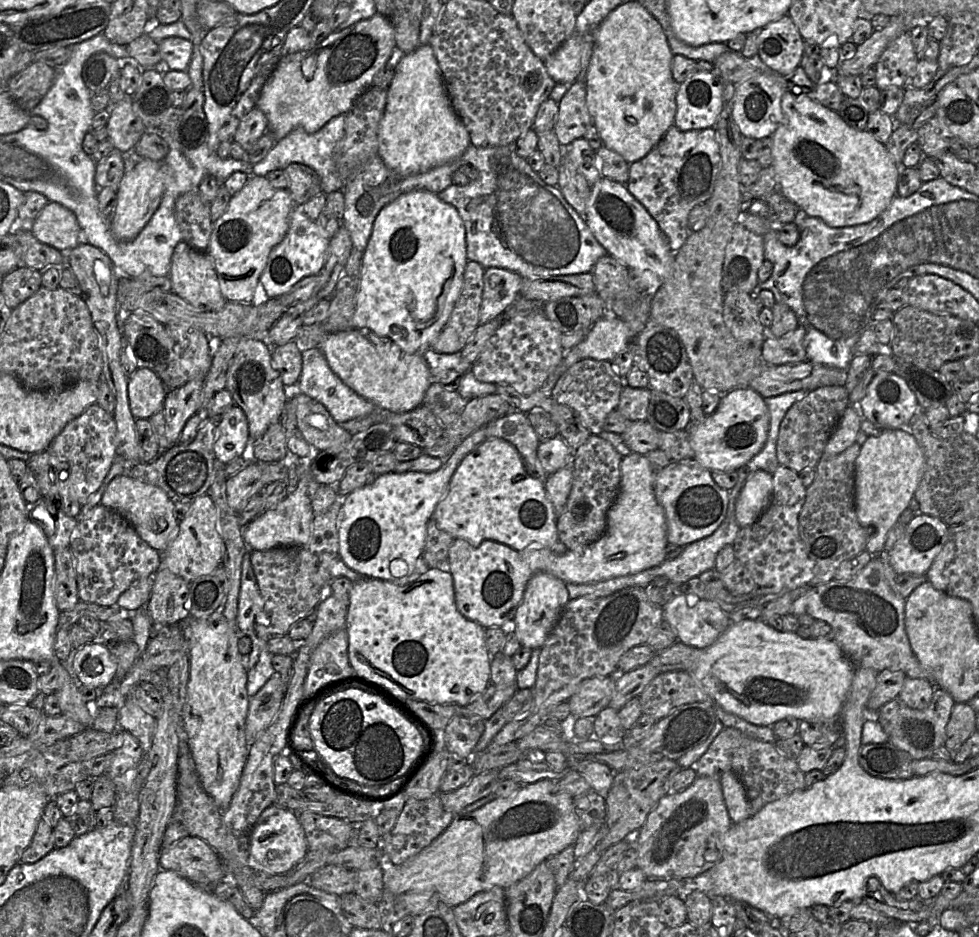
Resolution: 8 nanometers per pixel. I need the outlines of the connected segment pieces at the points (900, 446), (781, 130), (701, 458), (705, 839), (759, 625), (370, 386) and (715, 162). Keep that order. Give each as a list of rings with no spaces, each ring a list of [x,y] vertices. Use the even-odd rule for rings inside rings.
[[[908,429],[885,430],[879,436],[869,436],[861,447],[855,463],[855,512],[864,529],[869,526],[874,528],[874,533],[868,537],[866,544],[866,551],[870,554],[878,555],[883,551],[887,534],[908,508],[923,476],[924,467],[923,450]]]
[[[788,89],[781,101],[783,120],[776,131],[771,136],[773,141],[772,147],[772,166],[775,169],[777,182],[780,185],[783,195],[798,206],[798,208],[807,216],[816,217],[824,221],[831,227],[848,227],[871,222],[878,217],[887,207],[897,194],[898,177],[900,167],[888,153],[885,144],[879,142],[870,132],[858,131],[845,123],[838,112],[833,111],[820,104],[807,94],[801,93],[795,95]]]
[[[737,389],[721,395],[716,411],[699,426],[688,427],[694,459],[710,471],[732,472],[739,470],[763,448],[769,430],[768,407],[755,390]]]
[[[698,777],[686,789],[666,794],[649,813],[633,837],[633,846],[638,853],[637,868],[646,878],[651,879],[694,878],[708,870],[721,857],[721,836],[732,824],[719,777]]]
[[[744,620],[739,623],[730,621],[729,627],[712,645],[700,649],[700,657],[692,670],[692,675],[701,684],[702,689],[708,693],[715,705],[721,706],[725,711],[739,716],[740,718],[759,726],[773,726],[776,722],[795,718],[798,721],[803,720],[836,720],[840,718],[842,707],[846,701],[849,690],[855,676],[856,668],[850,660],[843,654],[838,644],[832,640],[826,639],[803,639],[795,632],[780,632],[770,627],[767,622],[759,620]]]
[[[358,329],[330,333],[320,344],[331,370],[354,392],[372,402],[376,409],[408,412],[422,405],[434,379],[423,352],[410,354],[396,343],[374,346],[367,332]]]
[[[675,125],[646,156],[630,164],[626,188],[657,222],[673,253],[690,235],[689,213],[711,197],[720,168],[720,145],[714,128],[681,131]]]

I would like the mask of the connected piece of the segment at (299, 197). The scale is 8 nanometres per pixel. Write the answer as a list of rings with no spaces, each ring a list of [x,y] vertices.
[[[291,163],[284,170],[288,176],[288,191],[296,206],[322,193],[320,176],[313,168]]]

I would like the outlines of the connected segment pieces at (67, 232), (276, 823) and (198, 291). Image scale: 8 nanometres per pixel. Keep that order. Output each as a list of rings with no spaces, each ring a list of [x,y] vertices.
[[[49,201],[27,226],[40,242],[63,253],[81,243],[81,227],[75,213],[58,202]]]
[[[275,804],[267,807],[251,831],[249,850],[255,867],[263,867],[274,874],[285,874],[293,869],[309,851],[298,814]]]
[[[184,241],[179,242],[173,251],[168,277],[171,280],[172,292],[193,306],[220,311],[228,303],[221,292],[212,258],[207,252],[197,251]]]

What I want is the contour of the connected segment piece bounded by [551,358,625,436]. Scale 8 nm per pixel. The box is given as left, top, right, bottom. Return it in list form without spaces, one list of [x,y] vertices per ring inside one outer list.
[[[585,358],[568,368],[558,379],[551,391],[554,403],[566,405],[580,417],[590,434],[598,436],[610,412],[616,410],[620,394],[625,386],[611,362]]]

